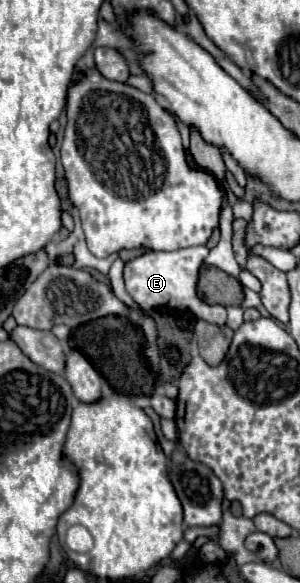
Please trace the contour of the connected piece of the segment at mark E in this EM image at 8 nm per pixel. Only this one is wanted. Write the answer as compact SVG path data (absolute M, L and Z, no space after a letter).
M206 246L182 248L182 250L174 250L174 252L144 252L142 256L126 262L126 266L124 266L126 292L142 308L180 308L180 310L190 310L196 318L202 318L206 322L224 326L226 308L224 306L208 306L196 294L198 268L202 266L206 256L208 256L208 248Z

